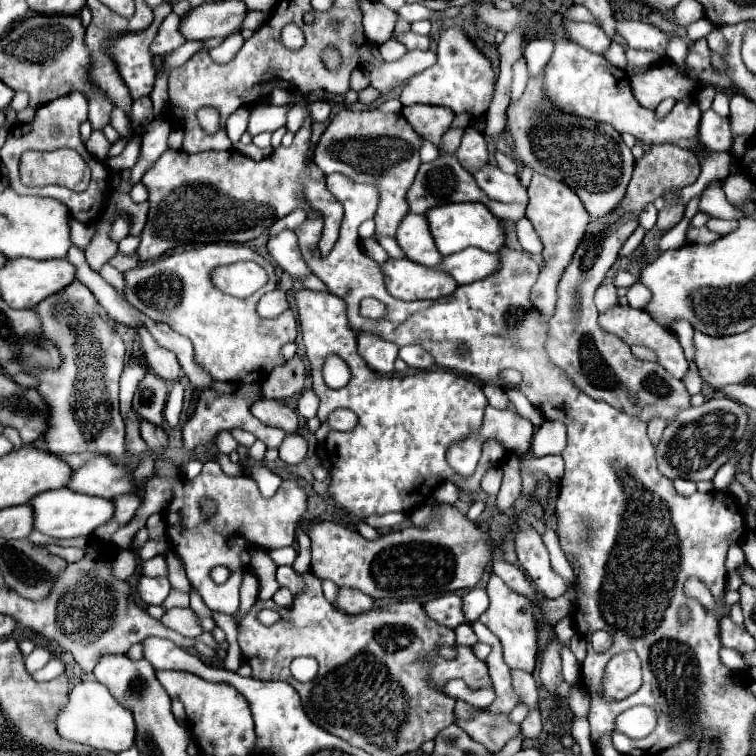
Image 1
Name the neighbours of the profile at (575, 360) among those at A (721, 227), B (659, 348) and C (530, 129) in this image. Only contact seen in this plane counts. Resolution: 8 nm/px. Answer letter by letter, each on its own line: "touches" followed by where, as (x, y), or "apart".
A: apart
B: touches (611, 332)
C: touches (622, 198)

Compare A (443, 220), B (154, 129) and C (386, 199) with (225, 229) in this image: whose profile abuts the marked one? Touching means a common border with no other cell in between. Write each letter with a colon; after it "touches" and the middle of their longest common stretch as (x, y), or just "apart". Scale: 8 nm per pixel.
A: apart
B: touches (153, 164)
C: touches (322, 170)

